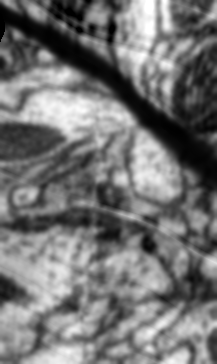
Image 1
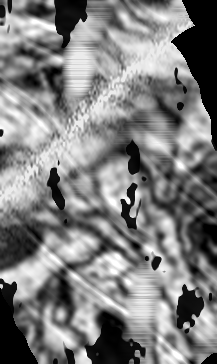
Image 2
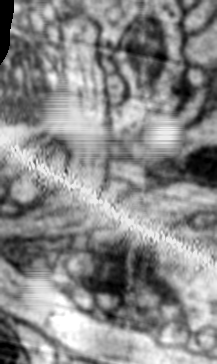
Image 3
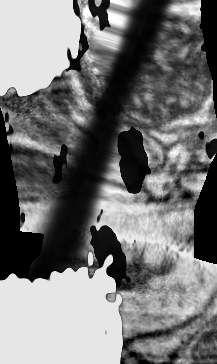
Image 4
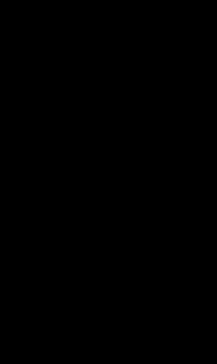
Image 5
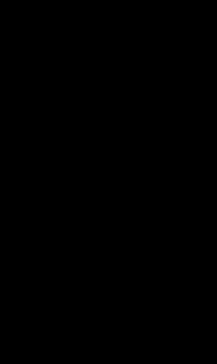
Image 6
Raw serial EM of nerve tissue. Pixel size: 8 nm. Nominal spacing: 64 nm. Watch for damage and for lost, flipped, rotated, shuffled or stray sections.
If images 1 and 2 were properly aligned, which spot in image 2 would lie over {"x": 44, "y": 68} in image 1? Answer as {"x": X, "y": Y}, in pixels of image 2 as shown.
{"x": 55, "y": 302}

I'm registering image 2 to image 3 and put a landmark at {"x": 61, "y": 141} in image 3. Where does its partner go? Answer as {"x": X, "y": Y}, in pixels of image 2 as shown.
{"x": 167, "y": 216}

